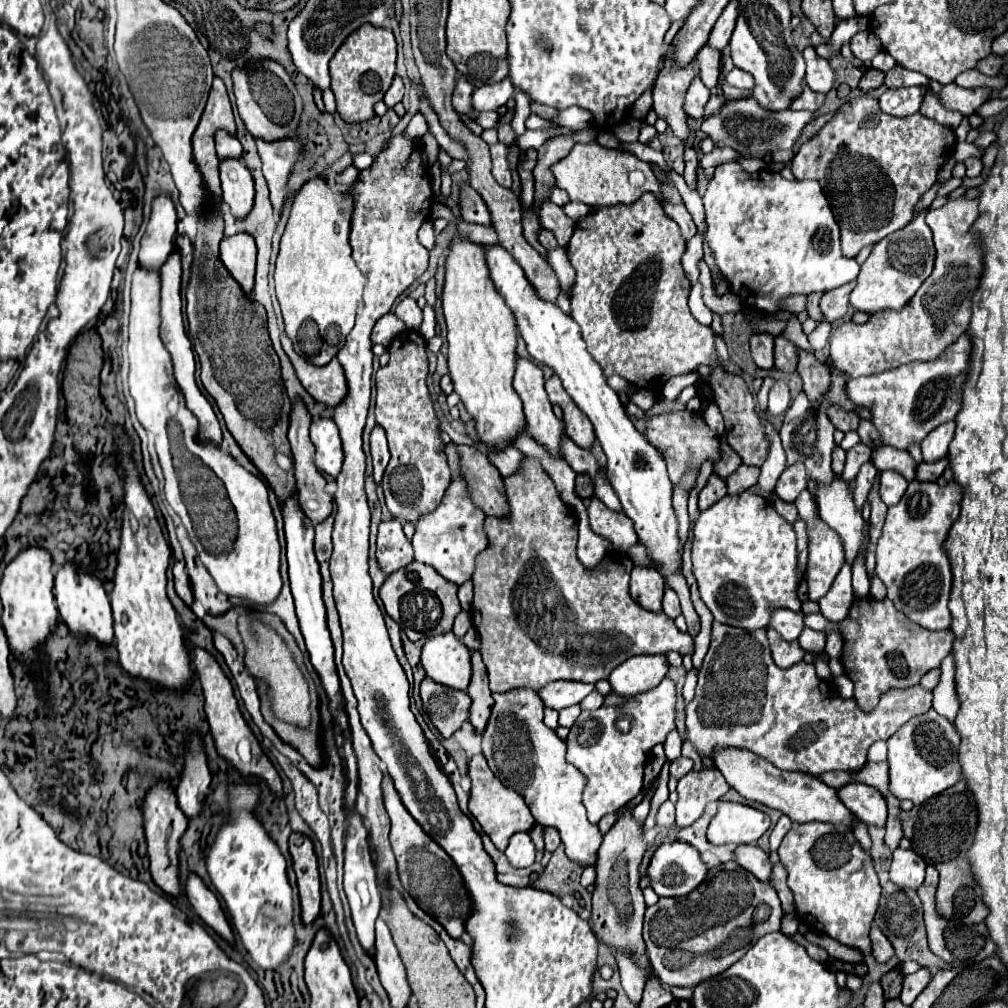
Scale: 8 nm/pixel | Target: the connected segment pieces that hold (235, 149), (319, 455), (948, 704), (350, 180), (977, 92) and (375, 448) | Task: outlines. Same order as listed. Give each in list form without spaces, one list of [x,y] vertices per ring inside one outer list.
[[[219,129],[215,133],[215,147],[217,147],[217,155],[219,159],[225,159],[225,157],[241,157],[241,143],[237,141],[237,137],[225,133],[223,129]]]
[[[315,419],[311,423],[311,443],[315,445],[315,465],[319,471],[337,477],[343,465],[339,429],[333,419]]]
[[[947,655],[947,659],[941,663],[941,671],[943,671],[941,681],[933,689],[933,695],[935,695],[933,709],[953,723],[957,717],[957,711],[961,707],[959,697],[955,693],[955,661],[953,661],[953,655]]]
[[[349,165],[345,171],[341,171],[339,175],[335,175],[335,183],[351,187],[351,185],[357,181],[357,177],[359,177],[359,171],[357,171],[353,165]]]
[[[945,85],[941,89],[939,101],[947,107],[947,109],[955,109],[963,115],[973,115],[991,95],[989,87],[975,87],[975,89],[961,89],[957,85]]]
[[[377,425],[371,433],[371,457],[373,457],[373,479],[379,485],[385,473],[385,467],[389,463],[389,449],[387,449],[387,439],[385,439],[385,431]]]

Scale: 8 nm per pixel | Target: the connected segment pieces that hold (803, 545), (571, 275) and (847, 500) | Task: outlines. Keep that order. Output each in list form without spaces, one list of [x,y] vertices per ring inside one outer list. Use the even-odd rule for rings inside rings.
[[[797,519],[793,523],[795,533],[797,533],[797,549],[799,549],[799,581],[801,581],[801,573],[805,571],[807,565],[807,523],[803,519]]]
[[[565,249],[549,251],[549,259],[547,261],[553,267],[553,271],[557,273],[561,289],[567,293],[567,297],[571,297],[571,289],[573,289],[573,281],[575,281],[575,271],[573,271],[569,259],[567,259]]]
[[[835,475],[833,485],[829,487],[819,483],[817,503],[821,509],[821,519],[839,533],[845,547],[845,559],[853,563],[857,553],[867,551],[869,537],[865,533],[867,529],[865,521],[861,513],[855,509],[853,493],[849,491],[849,485],[841,481],[839,475]]]

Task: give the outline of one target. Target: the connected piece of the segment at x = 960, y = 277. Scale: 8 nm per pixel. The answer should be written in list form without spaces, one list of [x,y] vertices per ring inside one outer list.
[[[959,197],[949,199],[939,209],[927,211],[925,221],[933,231],[937,251],[933,273],[901,311],[885,309],[871,315],[865,325],[847,321],[831,333],[831,357],[839,371],[849,377],[863,377],[877,375],[911,361],[933,361],[959,339],[969,325],[973,293],[983,277],[983,245],[979,235],[973,231],[973,223],[979,217],[977,205],[977,199]]]

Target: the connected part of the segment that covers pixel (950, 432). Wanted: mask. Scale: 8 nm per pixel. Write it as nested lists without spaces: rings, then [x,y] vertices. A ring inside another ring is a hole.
[[[947,421],[939,427],[935,427],[923,441],[921,441],[921,449],[923,449],[923,459],[925,461],[937,461],[941,457],[947,457],[947,449],[949,443],[955,435],[955,421]]]

